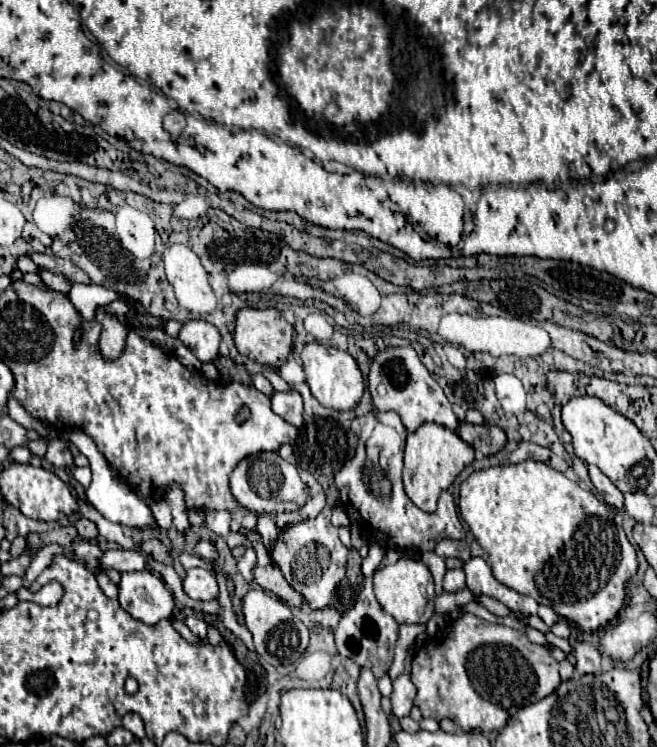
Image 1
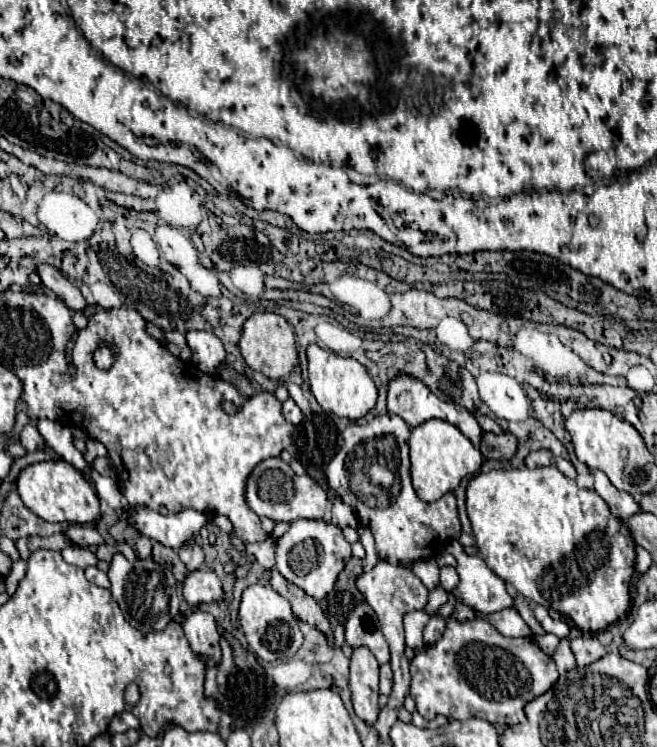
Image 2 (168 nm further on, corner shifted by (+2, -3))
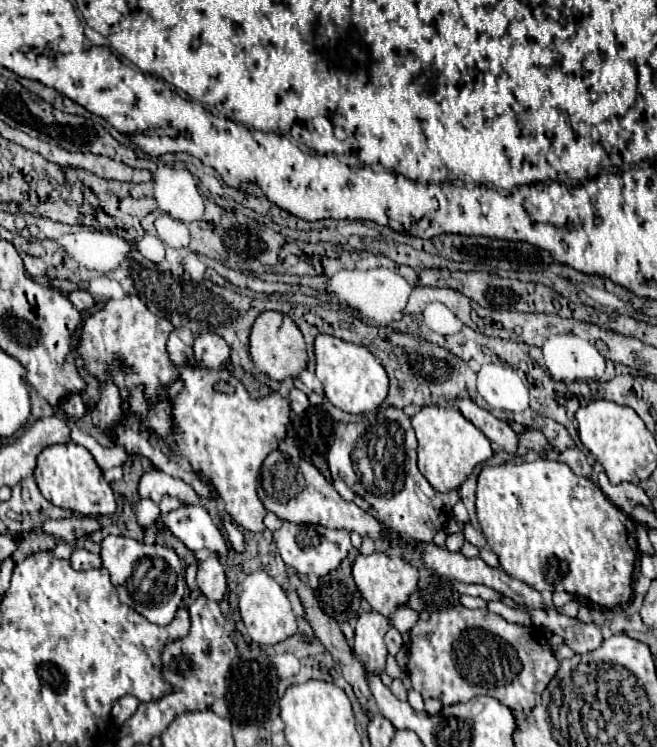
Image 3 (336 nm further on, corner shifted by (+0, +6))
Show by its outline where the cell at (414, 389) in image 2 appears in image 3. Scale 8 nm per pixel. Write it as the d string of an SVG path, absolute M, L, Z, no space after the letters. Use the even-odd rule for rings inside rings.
M456 400L454 404L476 428L480 428L486 438L496 444L498 448L502 448L504 452L508 452L510 456L516 456L518 450L518 434L510 428L508 422L496 418L494 414L490 414L488 410L476 406L472 400Z

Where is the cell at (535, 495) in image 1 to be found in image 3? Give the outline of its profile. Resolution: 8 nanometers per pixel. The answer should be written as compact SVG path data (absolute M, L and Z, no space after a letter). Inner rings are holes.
M538 458L536 462L524 464L484 466L478 476L476 512L488 546L498 556L500 568L512 578L524 580L540 592L566 590L604 608L614 608L630 600L638 552L636 522L616 508L592 480L576 476L566 464Z

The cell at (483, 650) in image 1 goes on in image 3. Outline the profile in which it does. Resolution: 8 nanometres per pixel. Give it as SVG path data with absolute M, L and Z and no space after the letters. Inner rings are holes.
M456 606L444 612L432 612L428 620L418 620L410 630L410 652L408 652L408 676L414 690L422 694L424 700L438 698L444 706L470 700L478 694L488 694L514 712L528 712L538 702L548 682L556 674L560 662L554 658L552 648L544 632L536 626L520 626L506 622L502 616L490 612L488 608L470 610L466 606Z

